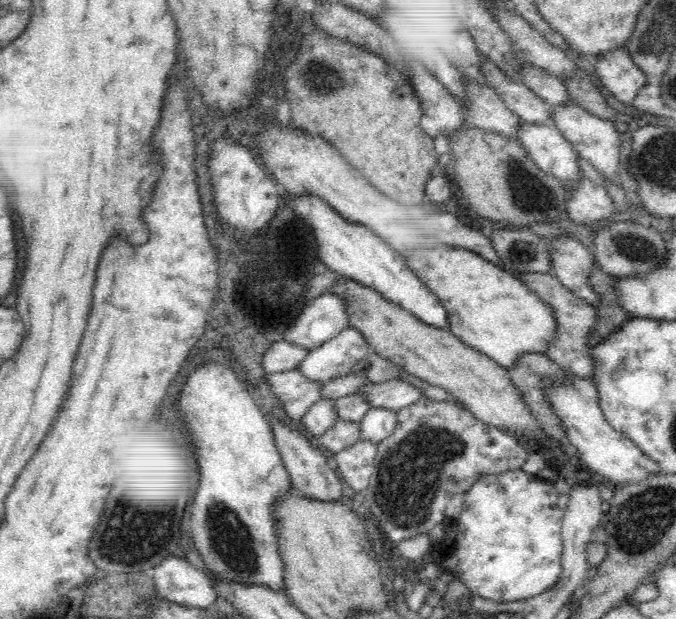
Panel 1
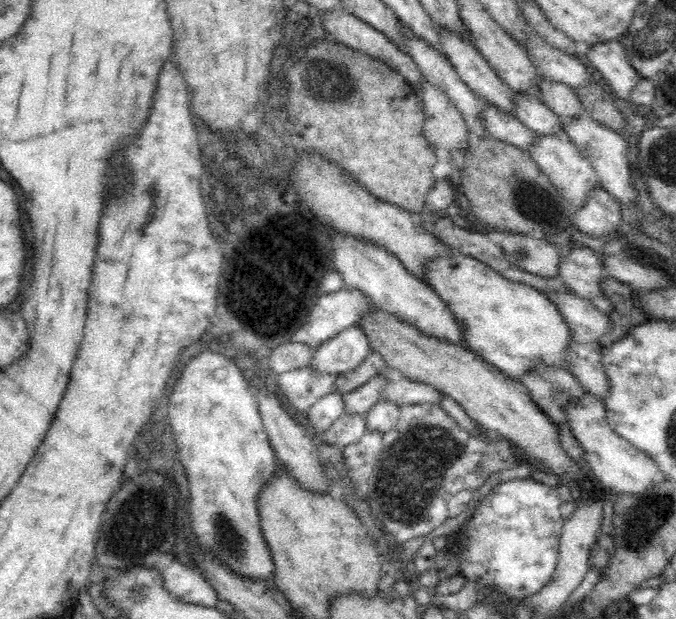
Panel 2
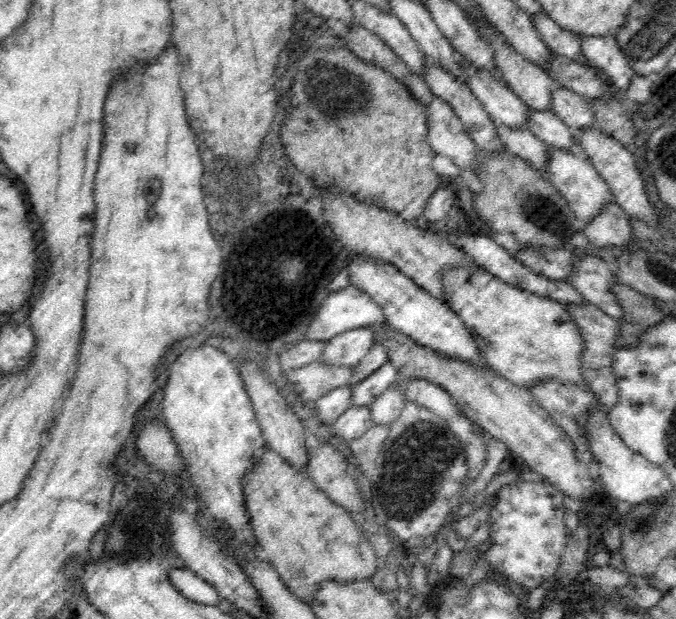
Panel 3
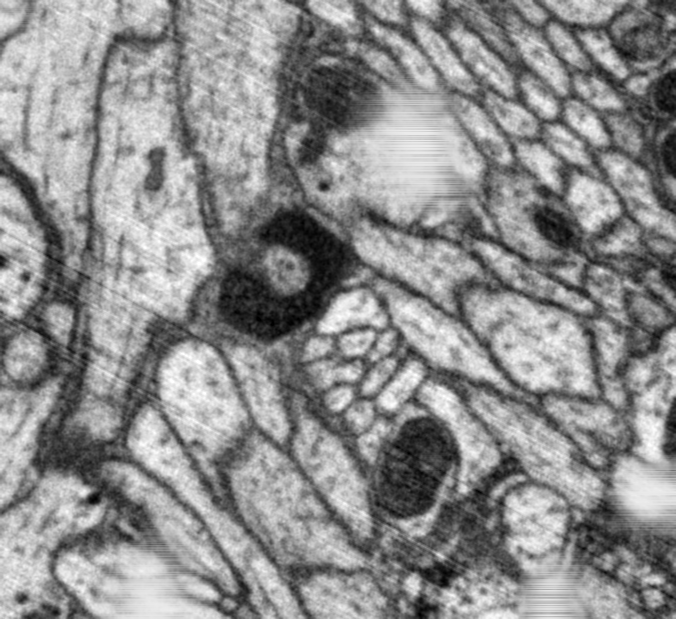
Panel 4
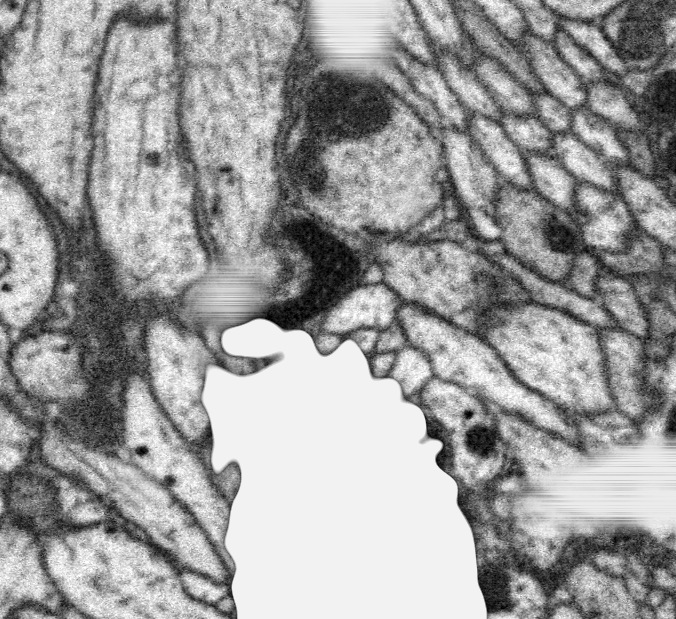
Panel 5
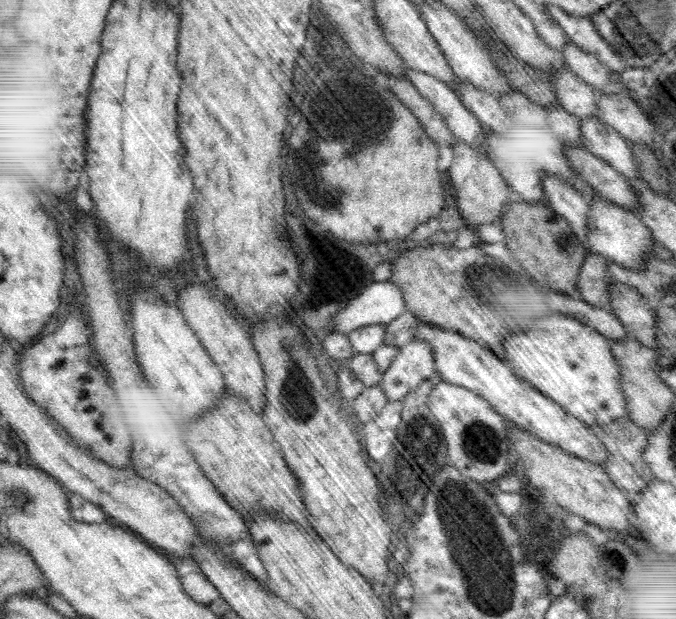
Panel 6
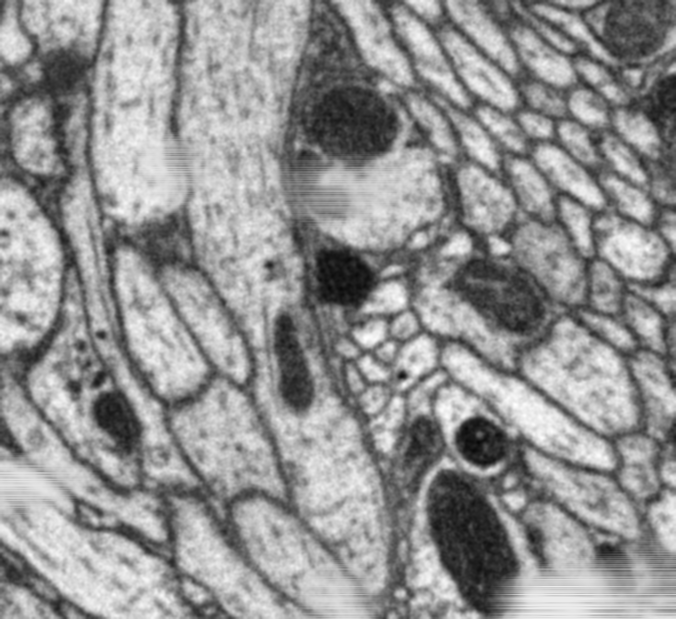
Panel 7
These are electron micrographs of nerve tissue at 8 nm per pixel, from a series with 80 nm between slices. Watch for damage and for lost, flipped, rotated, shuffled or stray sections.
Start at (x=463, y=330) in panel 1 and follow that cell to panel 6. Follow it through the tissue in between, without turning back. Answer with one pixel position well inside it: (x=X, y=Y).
(x=568, y=361)

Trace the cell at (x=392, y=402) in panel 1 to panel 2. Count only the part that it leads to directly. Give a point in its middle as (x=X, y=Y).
(x=407, y=392)

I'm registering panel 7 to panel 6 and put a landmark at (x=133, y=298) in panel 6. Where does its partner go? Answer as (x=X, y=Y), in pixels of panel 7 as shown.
(x=133, y=298)

